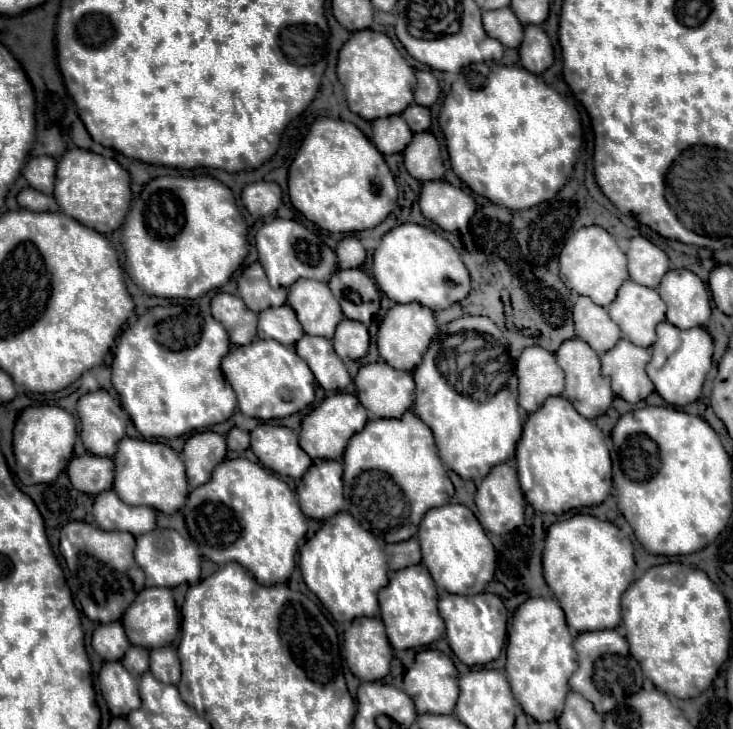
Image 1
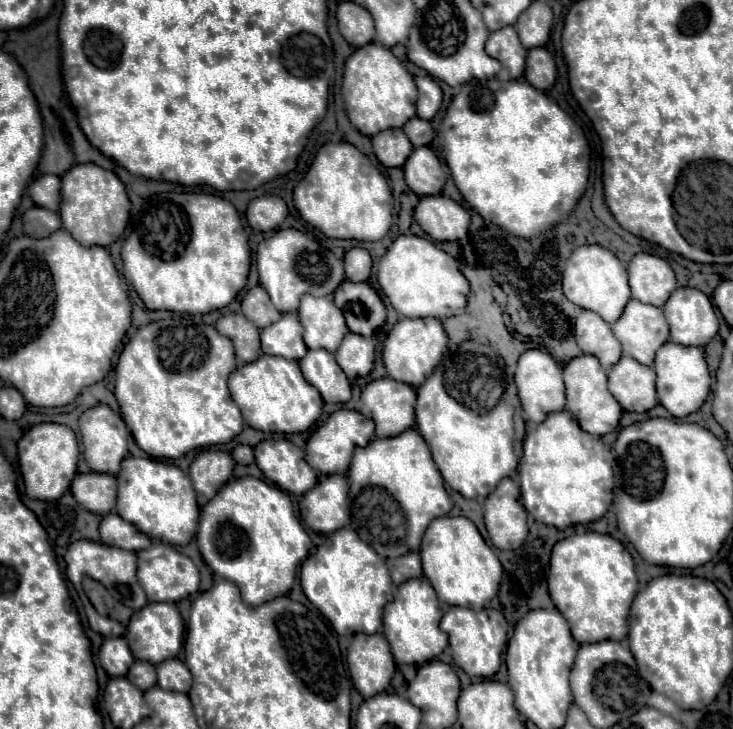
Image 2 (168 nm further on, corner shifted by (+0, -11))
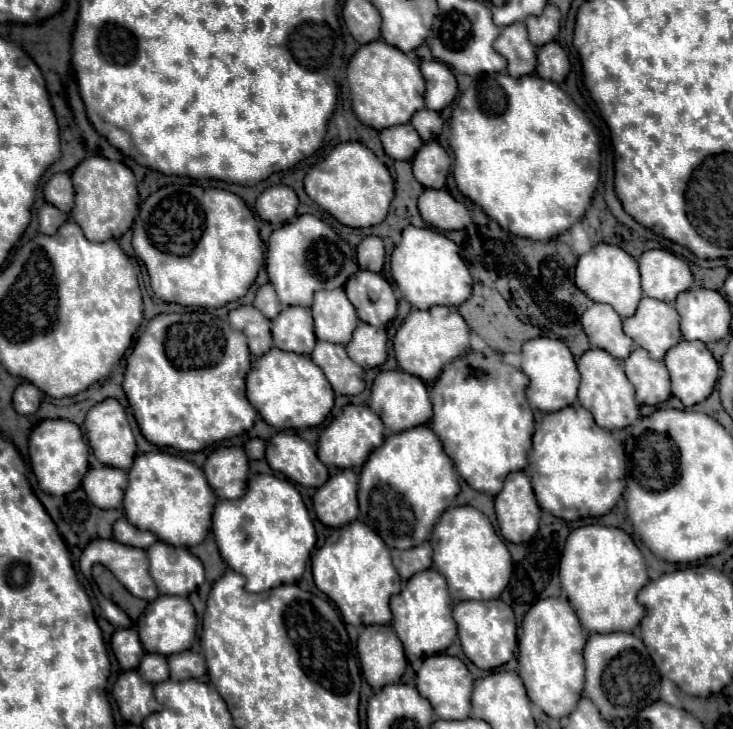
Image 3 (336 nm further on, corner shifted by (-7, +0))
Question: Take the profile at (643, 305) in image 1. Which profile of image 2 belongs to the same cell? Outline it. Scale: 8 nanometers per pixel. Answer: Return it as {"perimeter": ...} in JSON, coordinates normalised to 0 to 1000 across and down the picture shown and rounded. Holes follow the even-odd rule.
{"perimeter":[[[858,412],[847,439],[842,439],[834,450],[842,466],[847,466],[850,486],[866,491],[872,499],[880,499],[880,502],[891,502],[894,483],[913,466],[913,444],[905,433],[905,425],[891,422],[888,417],[874,417],[872,412]]]}

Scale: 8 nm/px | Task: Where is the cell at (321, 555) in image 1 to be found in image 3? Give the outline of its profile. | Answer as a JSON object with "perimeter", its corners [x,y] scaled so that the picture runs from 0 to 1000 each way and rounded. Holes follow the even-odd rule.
{"perimeter":[[[480,715],[458,726],[426,764],[426,789],[431,805],[445,813],[464,835],[475,857],[532,855],[532,819],[546,811],[546,789],[535,775],[532,753],[518,734],[494,715]]]}

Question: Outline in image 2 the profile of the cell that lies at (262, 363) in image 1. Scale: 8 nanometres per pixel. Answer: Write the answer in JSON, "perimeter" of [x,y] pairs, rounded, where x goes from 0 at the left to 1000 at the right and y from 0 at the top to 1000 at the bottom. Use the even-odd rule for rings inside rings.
{"perimeter":[[[356,488],[348,497],[329,499],[318,516],[312,516],[312,538],[318,551],[329,560],[332,576],[356,593],[381,595],[411,595],[419,593],[438,571],[441,546],[419,527],[408,499],[402,494],[389,494],[381,488]]]}

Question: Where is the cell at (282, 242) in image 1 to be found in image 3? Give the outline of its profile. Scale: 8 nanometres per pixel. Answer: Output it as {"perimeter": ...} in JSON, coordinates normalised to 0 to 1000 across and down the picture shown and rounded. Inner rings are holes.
{"perimeter":[[[409,295],[401,306],[390,306],[382,314],[371,317],[363,347],[363,372],[368,388],[379,402],[379,410],[387,418],[423,421],[428,399],[469,394],[475,380],[488,372],[488,364],[480,353],[477,336],[469,328],[464,328],[445,306],[439,306],[428,295]]]}

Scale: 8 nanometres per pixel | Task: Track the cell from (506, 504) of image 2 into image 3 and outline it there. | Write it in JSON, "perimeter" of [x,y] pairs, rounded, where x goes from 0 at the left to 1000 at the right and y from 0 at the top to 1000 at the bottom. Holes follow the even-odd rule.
{"perimeter":[[[704,646],[690,654],[688,671],[677,679],[677,709],[682,731],[690,742],[715,745],[734,728],[737,695],[720,649]]]}

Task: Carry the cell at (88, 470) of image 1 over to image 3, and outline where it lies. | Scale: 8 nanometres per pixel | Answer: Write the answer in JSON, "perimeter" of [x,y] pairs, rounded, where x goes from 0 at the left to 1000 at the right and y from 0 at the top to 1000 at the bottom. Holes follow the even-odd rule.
{"perimeter":[[[156,641],[123,643],[115,652],[112,668],[131,695],[158,698],[166,693],[169,671],[175,668],[175,649]]]}

